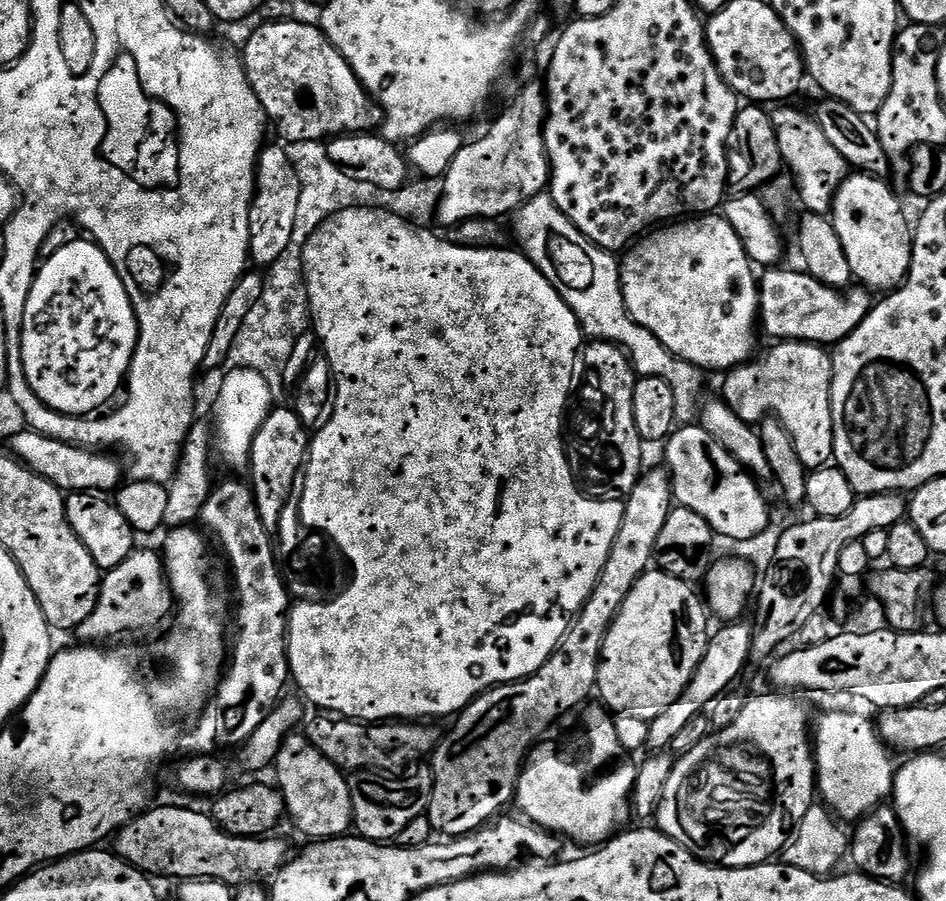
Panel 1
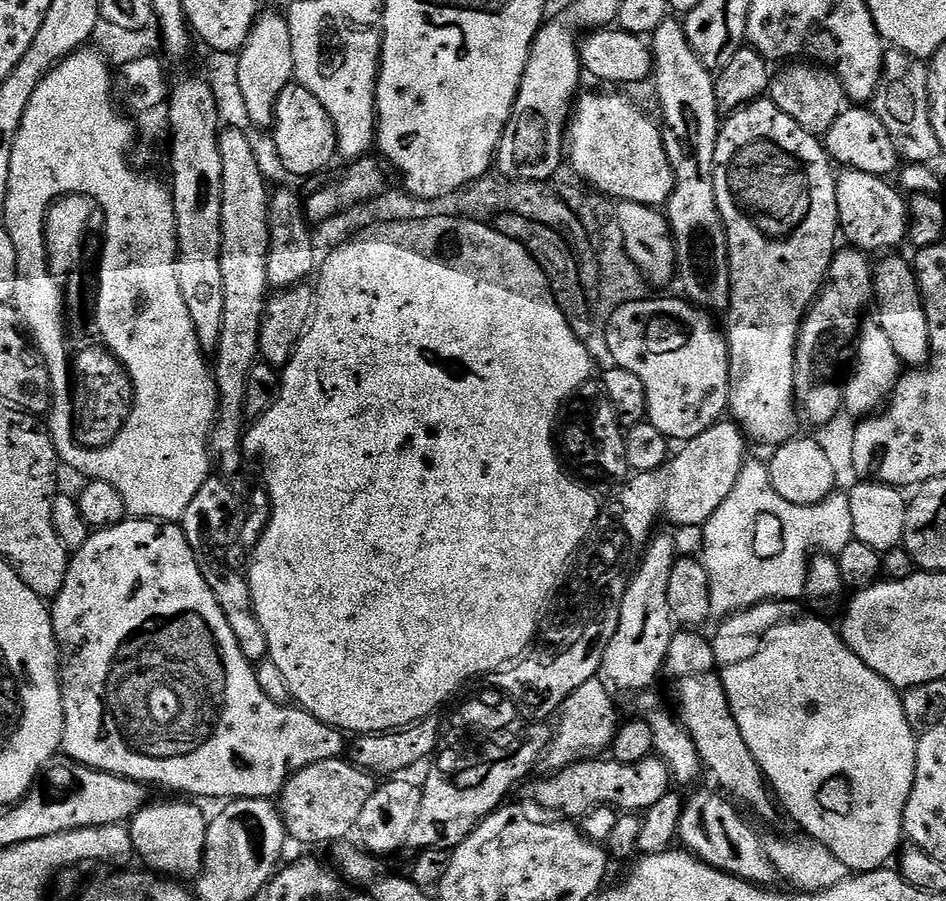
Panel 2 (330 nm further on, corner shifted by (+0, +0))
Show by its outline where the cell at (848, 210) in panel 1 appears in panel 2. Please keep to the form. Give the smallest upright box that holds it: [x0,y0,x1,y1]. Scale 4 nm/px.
[874,254,930,366]

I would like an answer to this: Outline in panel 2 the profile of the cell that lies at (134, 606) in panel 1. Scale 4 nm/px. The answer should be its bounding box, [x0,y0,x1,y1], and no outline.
[52,518,346,802]

